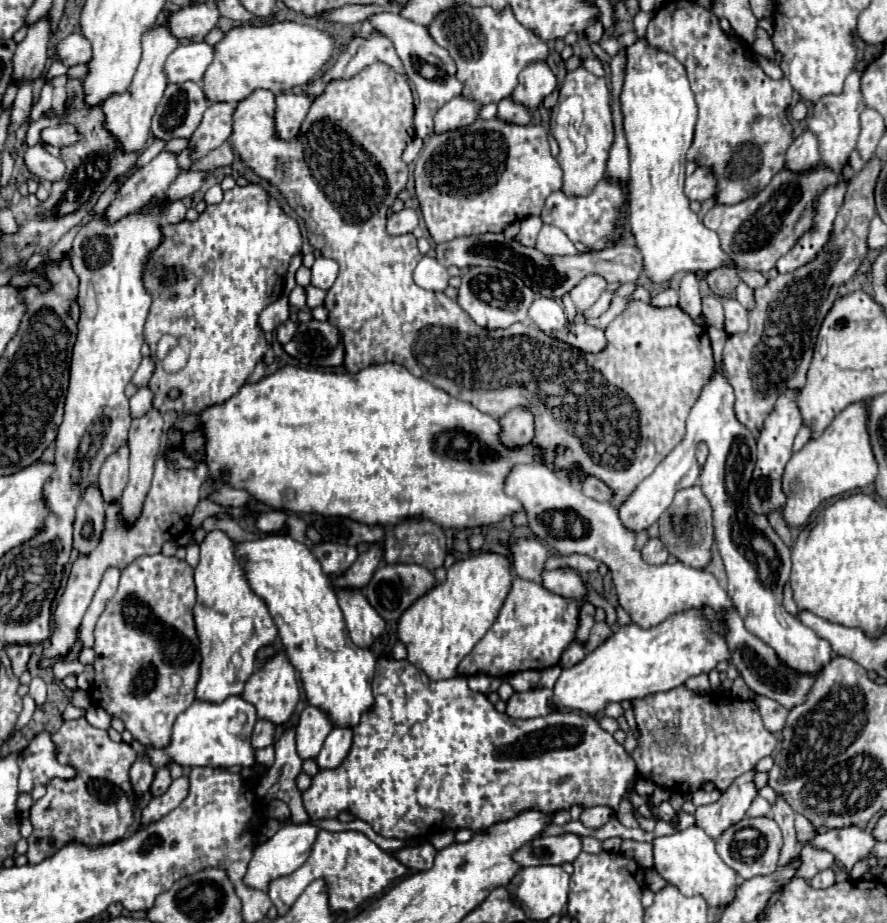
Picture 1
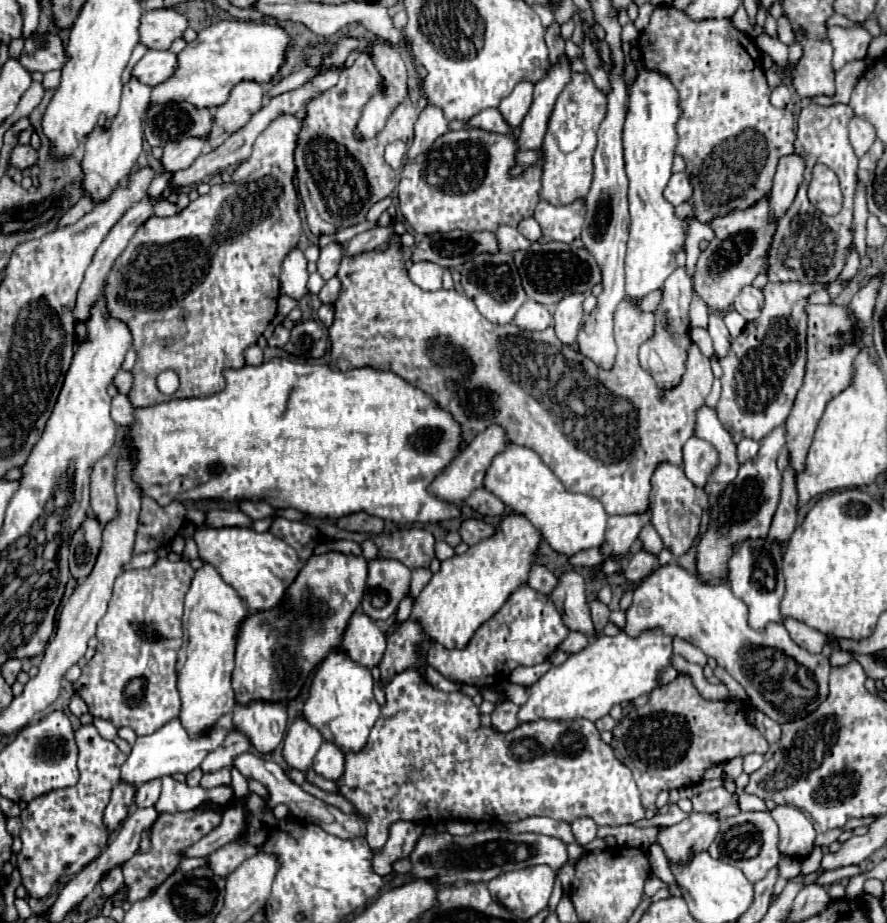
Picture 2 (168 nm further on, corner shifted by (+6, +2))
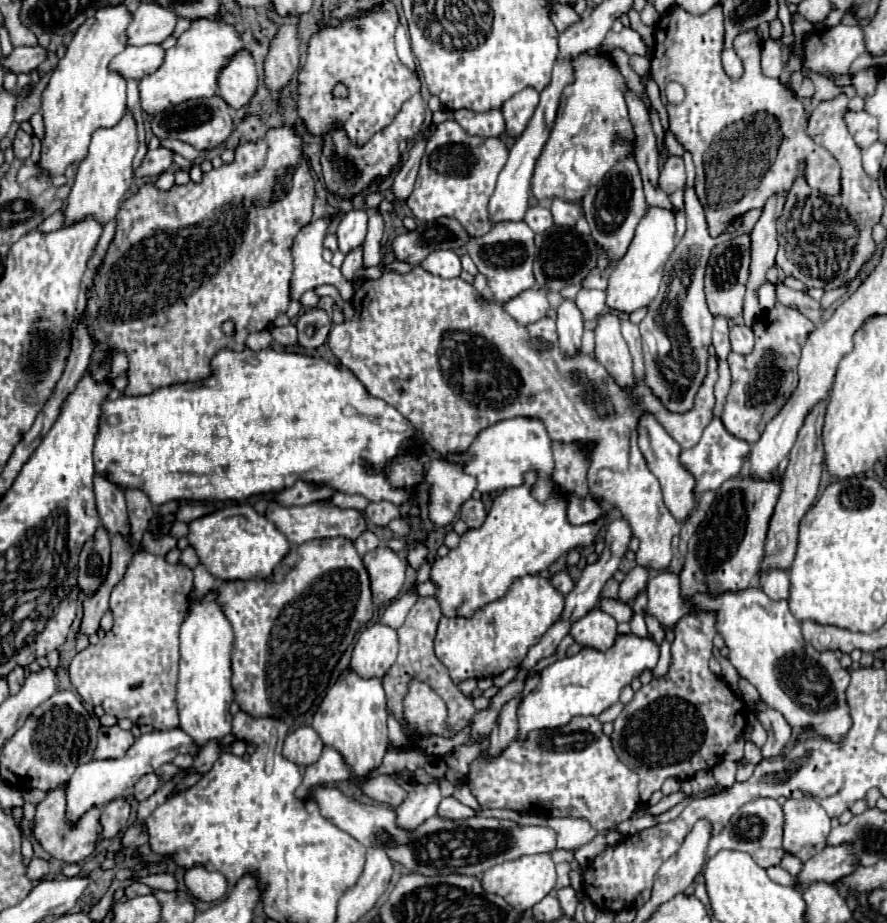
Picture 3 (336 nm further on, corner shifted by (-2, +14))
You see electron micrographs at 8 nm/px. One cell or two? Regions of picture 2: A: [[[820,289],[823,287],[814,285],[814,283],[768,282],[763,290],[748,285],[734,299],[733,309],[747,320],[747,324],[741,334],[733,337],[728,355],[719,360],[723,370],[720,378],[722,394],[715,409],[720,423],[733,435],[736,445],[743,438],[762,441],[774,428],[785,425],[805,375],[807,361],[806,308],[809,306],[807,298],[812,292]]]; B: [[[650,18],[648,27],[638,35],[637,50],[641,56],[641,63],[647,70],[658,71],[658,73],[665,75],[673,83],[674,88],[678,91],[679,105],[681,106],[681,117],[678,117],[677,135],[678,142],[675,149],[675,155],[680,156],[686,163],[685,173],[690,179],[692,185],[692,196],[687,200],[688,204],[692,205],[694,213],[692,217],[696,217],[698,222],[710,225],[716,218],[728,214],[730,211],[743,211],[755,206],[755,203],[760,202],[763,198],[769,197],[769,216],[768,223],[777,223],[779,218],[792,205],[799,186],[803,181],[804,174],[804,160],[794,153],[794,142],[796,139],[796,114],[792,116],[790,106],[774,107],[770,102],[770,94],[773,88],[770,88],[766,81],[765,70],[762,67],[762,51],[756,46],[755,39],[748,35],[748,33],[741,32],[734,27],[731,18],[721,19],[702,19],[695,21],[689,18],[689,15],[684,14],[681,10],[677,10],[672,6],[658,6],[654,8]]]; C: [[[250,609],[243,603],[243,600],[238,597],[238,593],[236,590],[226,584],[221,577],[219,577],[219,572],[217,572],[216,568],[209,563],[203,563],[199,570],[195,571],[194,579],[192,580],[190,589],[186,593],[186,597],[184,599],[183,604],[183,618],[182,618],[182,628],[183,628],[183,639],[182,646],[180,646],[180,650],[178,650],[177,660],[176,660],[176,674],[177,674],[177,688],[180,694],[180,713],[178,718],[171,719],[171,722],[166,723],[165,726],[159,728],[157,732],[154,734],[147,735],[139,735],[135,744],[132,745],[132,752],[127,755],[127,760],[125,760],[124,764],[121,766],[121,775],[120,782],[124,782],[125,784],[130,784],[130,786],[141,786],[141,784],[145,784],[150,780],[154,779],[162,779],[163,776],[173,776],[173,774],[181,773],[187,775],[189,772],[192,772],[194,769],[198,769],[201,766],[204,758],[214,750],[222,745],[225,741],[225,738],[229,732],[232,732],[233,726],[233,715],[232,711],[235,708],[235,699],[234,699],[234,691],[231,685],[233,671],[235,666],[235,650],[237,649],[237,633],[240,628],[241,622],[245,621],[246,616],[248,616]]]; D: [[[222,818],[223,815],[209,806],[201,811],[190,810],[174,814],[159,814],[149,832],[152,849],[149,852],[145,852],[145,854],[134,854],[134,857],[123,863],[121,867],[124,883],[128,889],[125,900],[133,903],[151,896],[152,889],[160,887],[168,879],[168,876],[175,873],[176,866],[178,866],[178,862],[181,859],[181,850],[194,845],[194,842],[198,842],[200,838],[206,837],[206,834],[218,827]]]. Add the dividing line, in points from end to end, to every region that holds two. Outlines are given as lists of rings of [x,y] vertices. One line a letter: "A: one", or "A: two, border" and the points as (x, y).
A: two, border (763, 290), (764, 300), (760, 312), (757, 317), (747, 322)
B: two, border (793, 153), (786, 154), (777, 161), (771, 188), (768, 192), (769, 196)
C: two, border (231, 713), (226, 712), (205, 734), (196, 738), (188, 735), (179, 722), (179, 718)
D: one

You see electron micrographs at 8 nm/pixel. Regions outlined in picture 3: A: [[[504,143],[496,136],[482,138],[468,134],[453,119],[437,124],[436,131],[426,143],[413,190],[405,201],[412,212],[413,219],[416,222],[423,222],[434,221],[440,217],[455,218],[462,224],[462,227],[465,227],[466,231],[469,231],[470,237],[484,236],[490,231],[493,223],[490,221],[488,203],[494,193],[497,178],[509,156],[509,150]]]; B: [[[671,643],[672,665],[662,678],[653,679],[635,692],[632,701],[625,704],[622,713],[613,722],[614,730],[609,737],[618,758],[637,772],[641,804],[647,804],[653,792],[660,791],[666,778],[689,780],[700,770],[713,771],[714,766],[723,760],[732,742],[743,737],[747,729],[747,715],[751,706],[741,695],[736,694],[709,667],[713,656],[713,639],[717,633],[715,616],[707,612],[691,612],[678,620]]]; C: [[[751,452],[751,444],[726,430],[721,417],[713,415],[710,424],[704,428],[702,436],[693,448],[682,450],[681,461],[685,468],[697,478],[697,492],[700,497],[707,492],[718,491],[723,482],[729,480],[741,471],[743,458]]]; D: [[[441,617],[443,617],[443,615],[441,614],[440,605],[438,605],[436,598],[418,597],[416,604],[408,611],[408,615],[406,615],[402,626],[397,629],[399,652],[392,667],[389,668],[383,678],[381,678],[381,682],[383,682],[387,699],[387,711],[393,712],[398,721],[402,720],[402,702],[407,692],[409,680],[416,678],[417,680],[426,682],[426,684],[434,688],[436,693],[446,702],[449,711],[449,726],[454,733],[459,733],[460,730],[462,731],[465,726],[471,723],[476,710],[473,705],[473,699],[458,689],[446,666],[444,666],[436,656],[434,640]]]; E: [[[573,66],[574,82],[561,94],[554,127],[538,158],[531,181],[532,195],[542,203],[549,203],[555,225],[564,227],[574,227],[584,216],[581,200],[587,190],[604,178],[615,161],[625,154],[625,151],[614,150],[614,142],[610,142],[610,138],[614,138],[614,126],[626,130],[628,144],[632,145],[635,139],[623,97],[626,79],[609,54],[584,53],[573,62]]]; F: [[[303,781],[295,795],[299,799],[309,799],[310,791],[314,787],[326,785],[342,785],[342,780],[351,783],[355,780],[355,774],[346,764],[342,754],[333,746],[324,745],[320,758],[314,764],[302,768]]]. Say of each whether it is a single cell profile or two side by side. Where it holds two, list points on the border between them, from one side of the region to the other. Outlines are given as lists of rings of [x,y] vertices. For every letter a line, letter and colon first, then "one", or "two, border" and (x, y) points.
A: one
B: one
C: one
D: one
E: two, border (548, 202), (553, 197), (560, 197), (567, 201), (578, 201), (580, 203)
F: one

